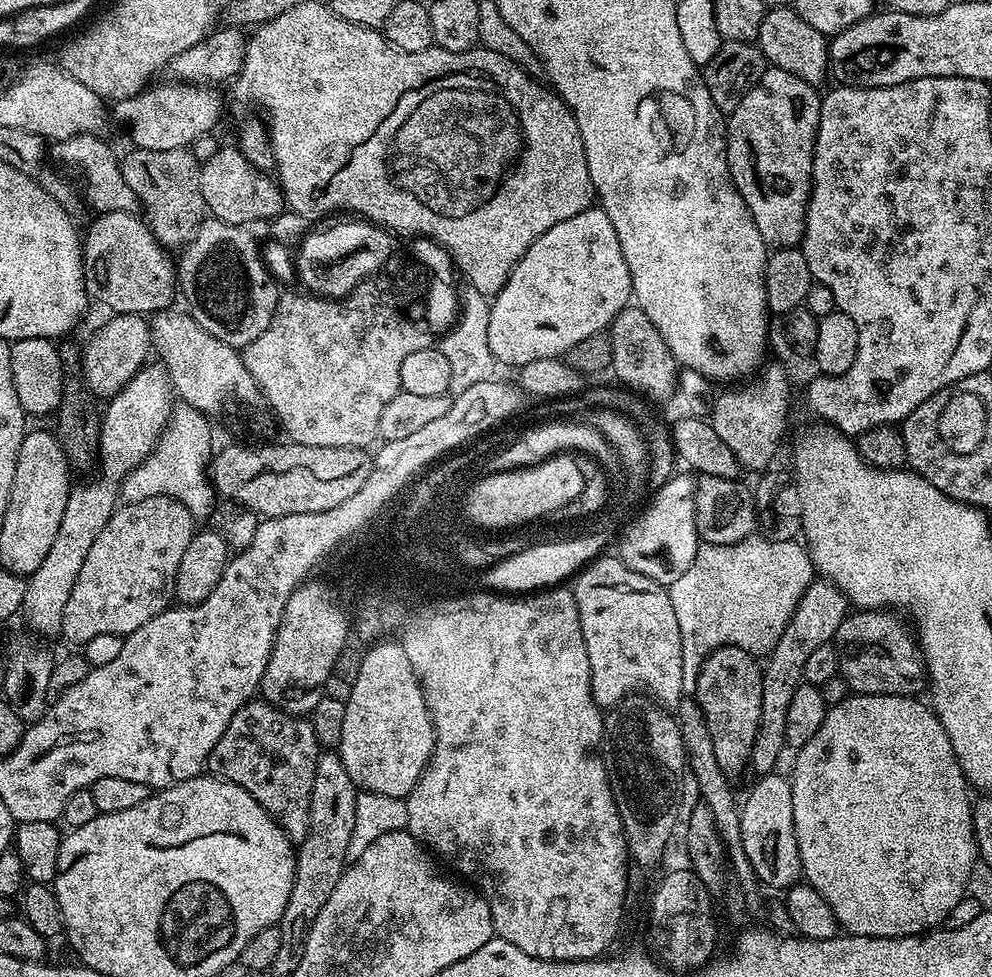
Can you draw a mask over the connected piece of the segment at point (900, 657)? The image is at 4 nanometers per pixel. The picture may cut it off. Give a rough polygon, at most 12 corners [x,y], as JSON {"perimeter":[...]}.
{"perimeter":[[892,610],[838,626],[839,675],[853,693],[925,691],[926,665]]}

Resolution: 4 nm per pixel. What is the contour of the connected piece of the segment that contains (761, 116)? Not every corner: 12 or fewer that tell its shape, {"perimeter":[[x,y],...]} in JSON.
{"perimeter":[[768,66],[726,120],[773,249],[804,238],[821,93]]}

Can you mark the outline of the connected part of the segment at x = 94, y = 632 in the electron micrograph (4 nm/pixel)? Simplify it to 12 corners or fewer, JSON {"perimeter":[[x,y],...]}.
{"perimeter":[[121,503],[82,562],[60,636],[126,637],[165,612],[194,518]]}

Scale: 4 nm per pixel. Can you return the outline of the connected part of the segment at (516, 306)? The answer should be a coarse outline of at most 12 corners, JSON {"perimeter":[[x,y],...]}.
{"perimeter":[[614,222],[550,226],[491,301],[501,365],[563,357],[633,299]]}

